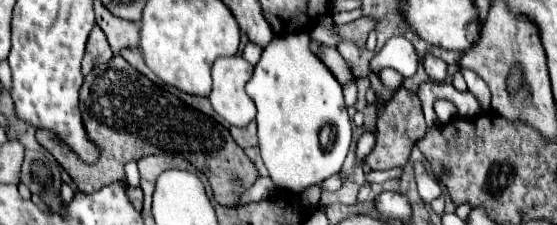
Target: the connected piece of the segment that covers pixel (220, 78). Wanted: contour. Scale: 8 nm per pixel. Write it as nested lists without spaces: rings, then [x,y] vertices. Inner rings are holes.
[[[242,55],[220,57],[214,61],[214,87],[208,99],[214,111],[220,113],[230,125],[244,127],[256,117],[256,105],[244,91],[244,85],[252,77],[252,71],[254,67]]]

